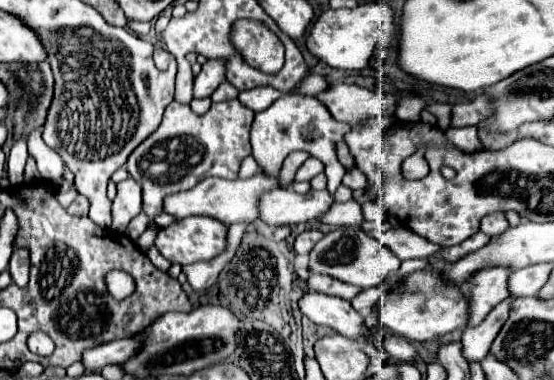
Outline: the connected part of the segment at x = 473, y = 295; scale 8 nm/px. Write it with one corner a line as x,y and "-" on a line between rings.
491,266
489,270
477,270
469,282
461,284
463,294
469,298
471,318
469,326
477,326
505,296
509,296
507,280
513,270
505,266

